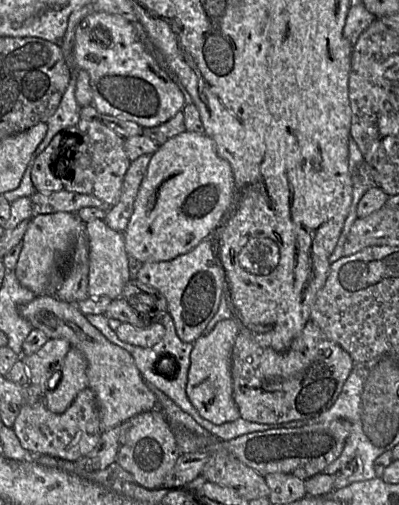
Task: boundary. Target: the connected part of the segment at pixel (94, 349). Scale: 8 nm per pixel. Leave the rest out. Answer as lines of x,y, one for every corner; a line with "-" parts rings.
37,295
31,302
21,305
19,313
34,329
42,331
49,338
66,339
85,356
89,387
96,398
102,431
157,408
157,396
142,377
132,355
109,341
87,320
79,308
59,300
54,295

